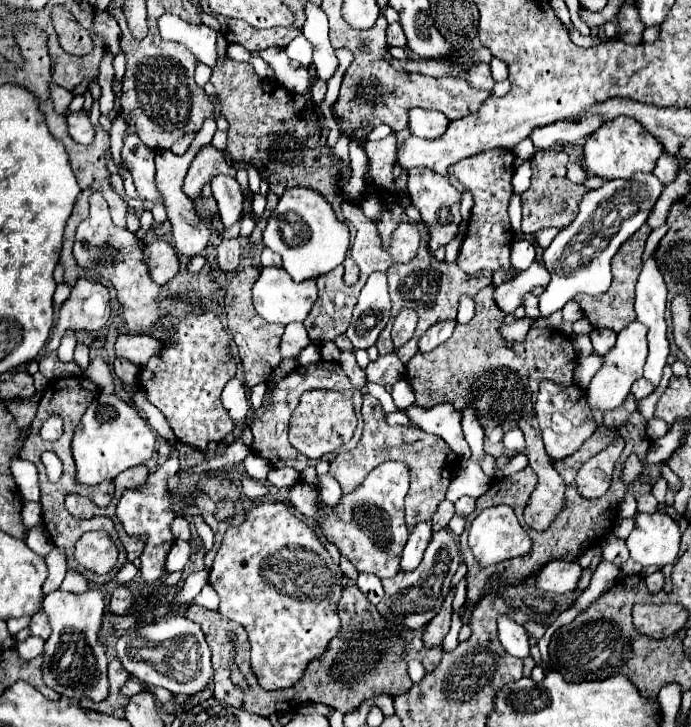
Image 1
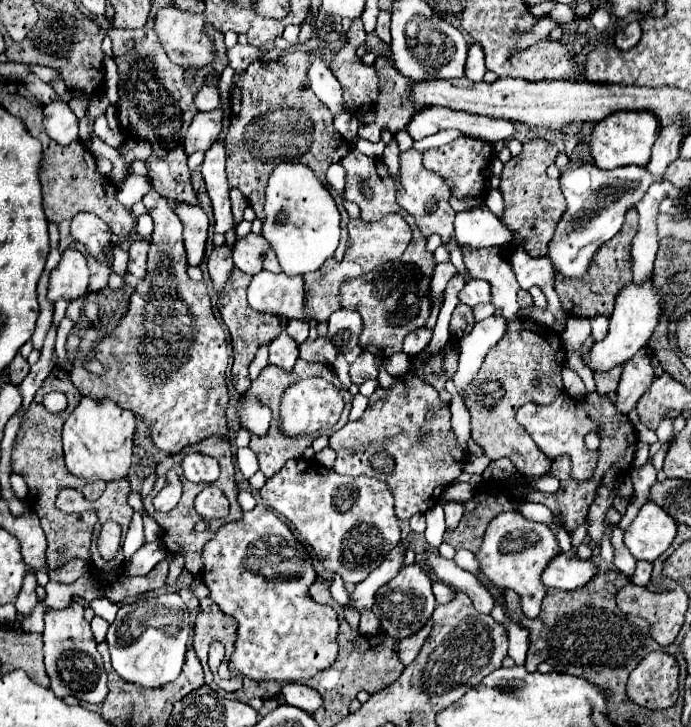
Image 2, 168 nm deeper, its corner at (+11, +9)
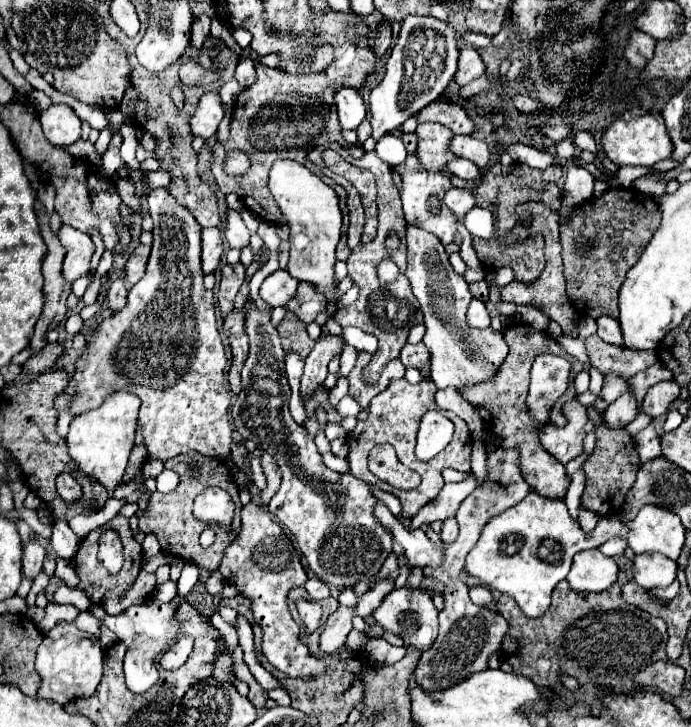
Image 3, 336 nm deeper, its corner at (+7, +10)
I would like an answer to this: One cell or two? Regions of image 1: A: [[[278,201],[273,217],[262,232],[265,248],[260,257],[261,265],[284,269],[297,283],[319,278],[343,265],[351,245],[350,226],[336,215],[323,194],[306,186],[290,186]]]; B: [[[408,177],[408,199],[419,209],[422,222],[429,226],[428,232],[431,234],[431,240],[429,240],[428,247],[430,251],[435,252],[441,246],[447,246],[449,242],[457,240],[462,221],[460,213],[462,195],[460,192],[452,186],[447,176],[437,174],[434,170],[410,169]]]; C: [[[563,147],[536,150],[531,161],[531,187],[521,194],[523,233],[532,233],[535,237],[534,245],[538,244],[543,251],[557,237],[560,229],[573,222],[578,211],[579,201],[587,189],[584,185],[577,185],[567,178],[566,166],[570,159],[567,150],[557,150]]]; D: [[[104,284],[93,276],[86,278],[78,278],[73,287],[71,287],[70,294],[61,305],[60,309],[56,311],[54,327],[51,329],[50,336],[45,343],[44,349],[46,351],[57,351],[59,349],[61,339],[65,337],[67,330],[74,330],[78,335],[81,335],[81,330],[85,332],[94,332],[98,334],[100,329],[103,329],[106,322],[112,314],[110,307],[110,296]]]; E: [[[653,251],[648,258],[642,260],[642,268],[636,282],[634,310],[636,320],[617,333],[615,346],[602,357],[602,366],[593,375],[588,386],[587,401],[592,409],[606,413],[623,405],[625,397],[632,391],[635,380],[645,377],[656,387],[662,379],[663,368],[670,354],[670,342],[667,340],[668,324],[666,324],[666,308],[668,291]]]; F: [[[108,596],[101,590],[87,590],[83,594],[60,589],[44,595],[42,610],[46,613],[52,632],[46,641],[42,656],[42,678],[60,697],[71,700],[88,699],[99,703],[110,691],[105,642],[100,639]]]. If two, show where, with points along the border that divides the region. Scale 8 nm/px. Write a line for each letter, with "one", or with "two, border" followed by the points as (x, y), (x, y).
A: two, border (265, 247), (271, 249), (281, 259), (282, 268)
B: one
C: two, border (559, 229), (552, 226), (538, 229), (532, 233)
D: one
E: two, border (636, 319), (647, 329), (647, 354), (643, 364), (643, 376)
F: one

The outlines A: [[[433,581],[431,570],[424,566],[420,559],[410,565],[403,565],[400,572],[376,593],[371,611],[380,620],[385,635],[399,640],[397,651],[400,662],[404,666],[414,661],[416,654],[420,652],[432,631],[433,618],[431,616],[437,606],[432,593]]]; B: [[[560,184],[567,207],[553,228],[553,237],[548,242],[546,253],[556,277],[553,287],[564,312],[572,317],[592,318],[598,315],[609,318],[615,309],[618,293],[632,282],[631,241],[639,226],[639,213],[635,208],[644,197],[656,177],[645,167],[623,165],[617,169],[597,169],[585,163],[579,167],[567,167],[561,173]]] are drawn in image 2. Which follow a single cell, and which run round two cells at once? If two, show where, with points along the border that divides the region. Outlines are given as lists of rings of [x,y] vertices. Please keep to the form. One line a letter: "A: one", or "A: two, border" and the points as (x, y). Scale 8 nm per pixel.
A: two, border (431, 618), (415, 632), (398, 639)
B: two, border (634, 208), (625, 214), (617, 233), (594, 254), (588, 270), (581, 279), (556, 277)

